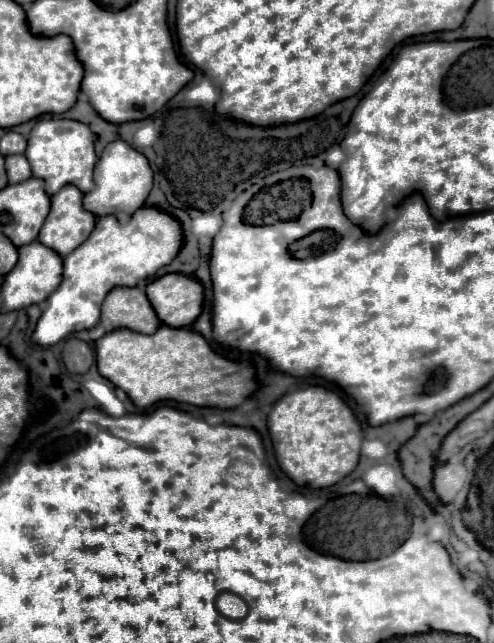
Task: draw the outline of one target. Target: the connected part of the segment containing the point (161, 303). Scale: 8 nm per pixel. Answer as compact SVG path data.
M165 274L147 284L147 298L157 318L171 328L185 328L195 322L203 306L203 286L183 274Z

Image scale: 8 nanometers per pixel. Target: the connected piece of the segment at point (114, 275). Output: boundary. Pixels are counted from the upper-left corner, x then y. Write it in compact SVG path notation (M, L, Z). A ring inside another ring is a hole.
M139 208L123 226L113 216L97 218L89 238L63 258L63 280L45 300L45 308L31 336L33 342L53 346L73 332L93 328L101 314L101 300L105 300L109 288L135 286L139 280L153 278L159 268L177 256L181 244L181 224L155 208Z

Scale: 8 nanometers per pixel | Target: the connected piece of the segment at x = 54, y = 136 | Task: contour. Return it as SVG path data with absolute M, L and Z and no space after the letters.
M65 118L39 120L27 138L25 156L31 164L33 176L45 182L45 192L49 196L59 192L67 184L77 186L83 194L93 190L93 166L97 156L93 150L93 134L87 124Z

